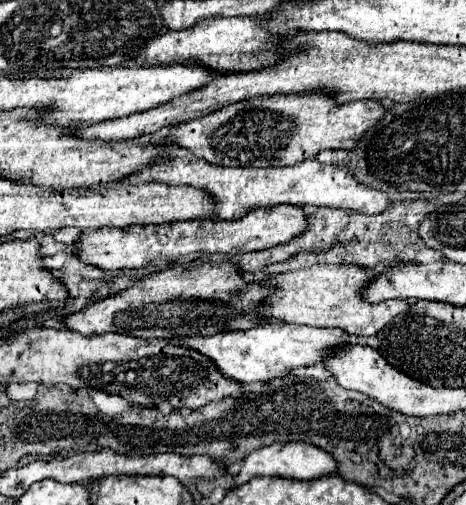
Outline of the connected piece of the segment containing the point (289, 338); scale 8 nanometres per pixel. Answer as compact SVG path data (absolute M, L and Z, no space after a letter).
M265 321L248 330L218 332L212 336L180 336L174 340L178 346L204 354L214 362L222 376L238 382L268 382L286 376L292 368L318 364L332 348L348 342L348 334L336 328L314 328L302 324Z

